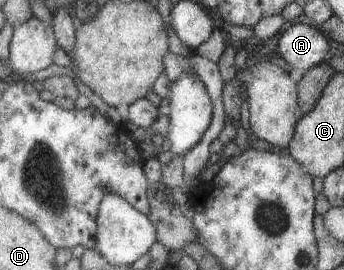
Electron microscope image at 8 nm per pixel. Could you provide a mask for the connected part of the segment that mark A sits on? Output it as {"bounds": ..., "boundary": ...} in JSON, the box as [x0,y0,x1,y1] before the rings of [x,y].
{"bounds":[277,24,328,72],"boundary":[[[292,24],[282,32],[277,45],[277,56],[285,60],[288,68],[298,68],[301,72],[306,72],[309,68],[316,66],[328,57],[328,39],[318,26],[307,24]]]}

